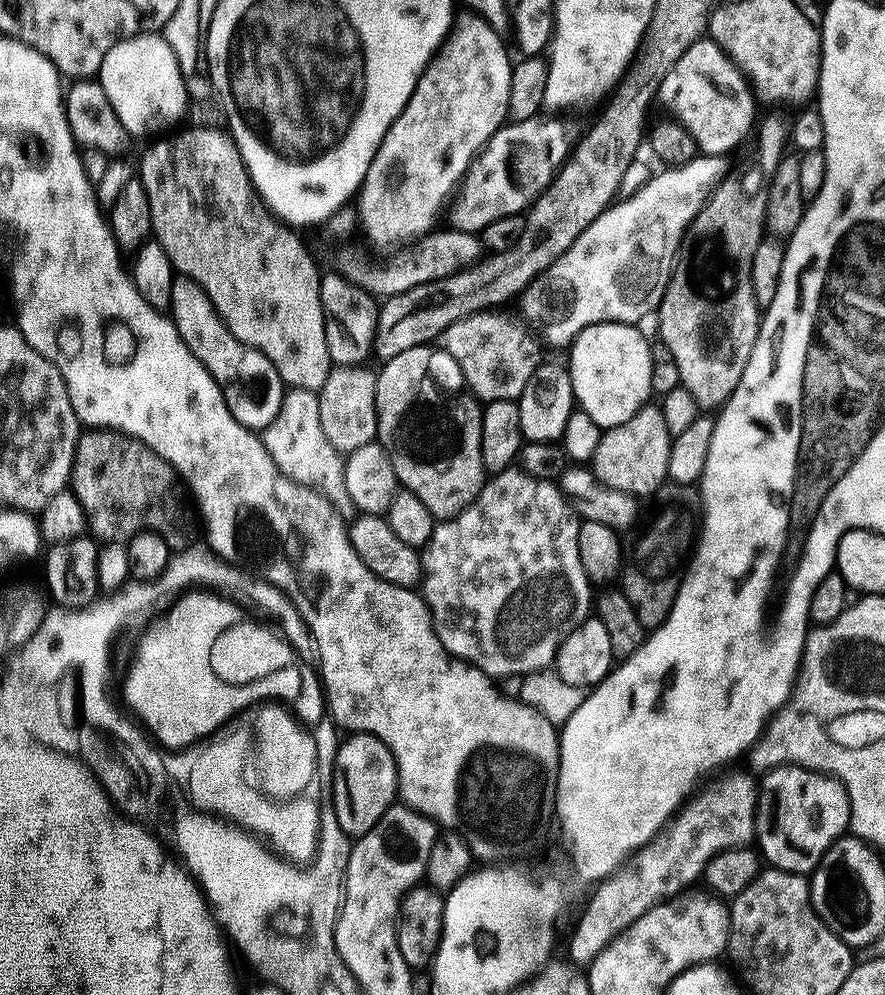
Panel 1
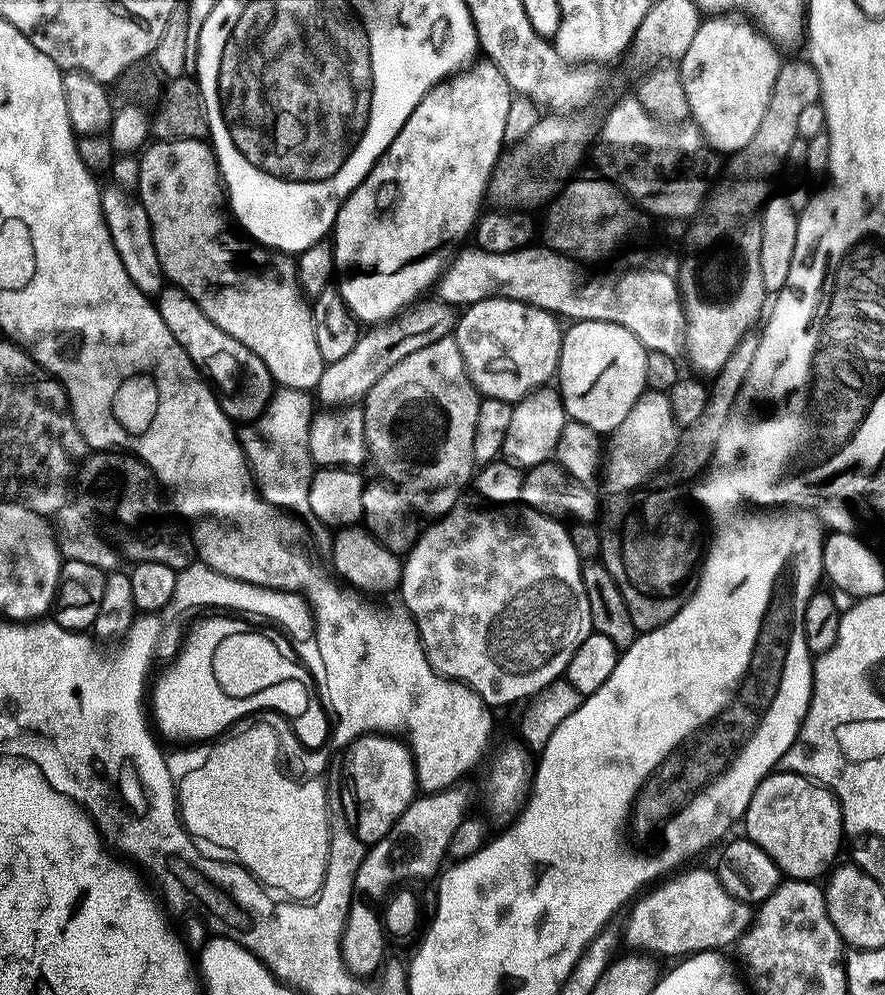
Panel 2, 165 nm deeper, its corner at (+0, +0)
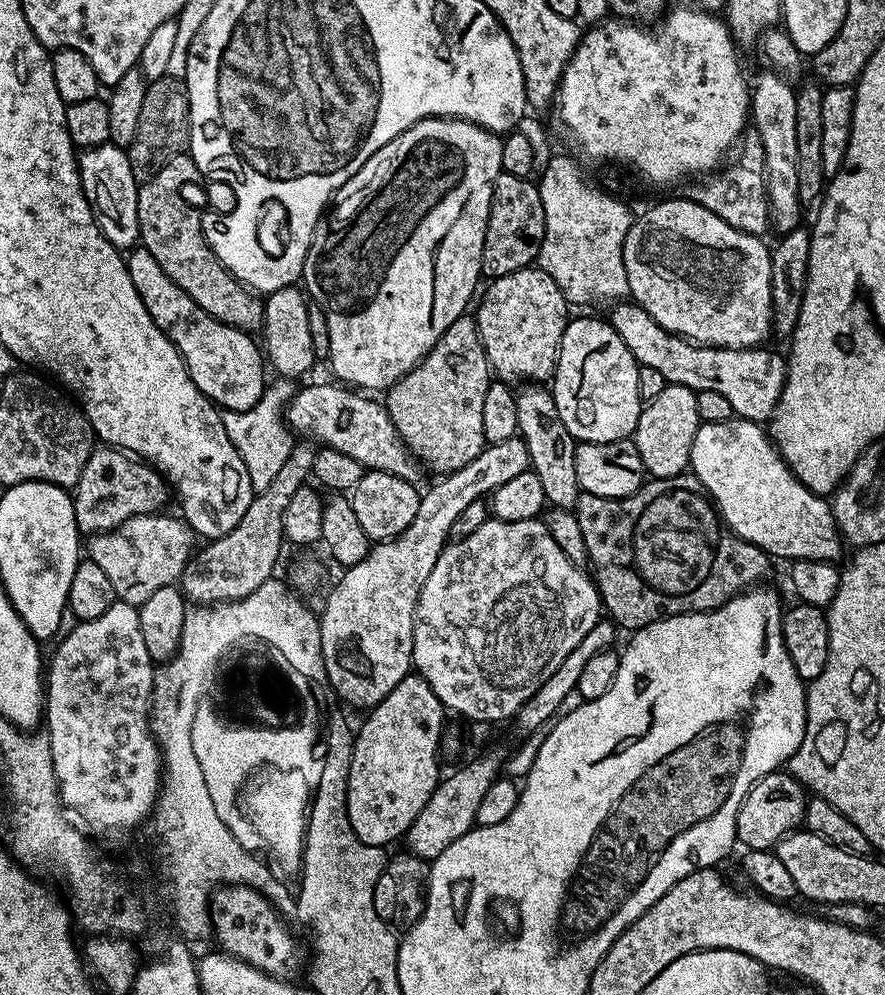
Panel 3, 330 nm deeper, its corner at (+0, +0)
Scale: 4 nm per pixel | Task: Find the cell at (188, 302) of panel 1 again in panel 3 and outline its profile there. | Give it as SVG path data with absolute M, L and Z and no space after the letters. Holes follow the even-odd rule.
M137 246L127 253L130 282L134 282L134 290L138 290L138 298L142 298L142 306L150 310L150 318L158 326L158 330L167 332L170 342L180 351L186 370L213 404L230 412L250 410L260 401L266 387L264 368L266 360L262 348L256 344L249 333L216 320L190 294L186 294L158 266L154 254L142 246Z

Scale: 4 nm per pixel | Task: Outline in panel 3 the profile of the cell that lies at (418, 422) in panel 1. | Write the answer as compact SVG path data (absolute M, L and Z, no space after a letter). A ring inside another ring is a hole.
M465 314L449 326L442 338L420 363L410 369L400 381L387 389L386 407L402 442L425 469L435 474L447 474L474 462L486 446L482 430L482 401L490 383L490 365L486 350L478 335L478 326L471 315Z

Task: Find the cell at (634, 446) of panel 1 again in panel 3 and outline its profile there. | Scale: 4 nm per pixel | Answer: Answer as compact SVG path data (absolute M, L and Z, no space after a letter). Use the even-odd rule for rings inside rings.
M665 383L662 394L641 407L636 423L634 443L644 463L645 473L658 480L681 475L689 467L694 434L701 423L696 393L686 386Z

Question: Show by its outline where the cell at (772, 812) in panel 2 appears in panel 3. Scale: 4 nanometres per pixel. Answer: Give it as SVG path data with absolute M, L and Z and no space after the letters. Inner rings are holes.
M784 770L771 772L763 776L746 794L741 802L736 819L736 839L745 849L775 849L782 837L797 831L804 818L806 789L799 780Z

